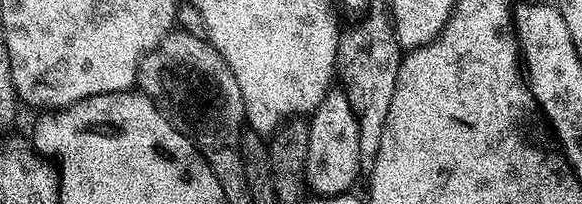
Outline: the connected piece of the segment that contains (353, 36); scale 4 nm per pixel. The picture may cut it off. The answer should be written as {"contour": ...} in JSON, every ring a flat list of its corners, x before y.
{"contour":[[386,16,383,17,367,17,364,21,357,22,352,29,345,30,343,38,340,41,338,38,337,48,333,53,337,73,339,69,339,81,343,84,340,85,341,92,349,99,351,110,355,112,355,118,359,121,361,139,359,167,363,171,370,171,375,162,377,147,381,143,381,131,385,131,385,115,389,115,389,99,393,99,393,87,397,83,397,71,401,60,401,46,395,37,392,22]]}

